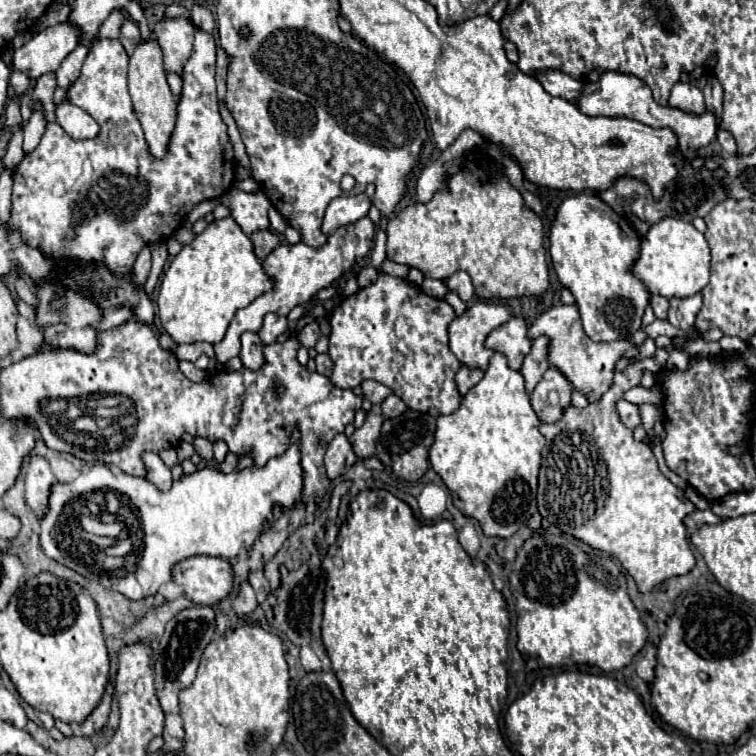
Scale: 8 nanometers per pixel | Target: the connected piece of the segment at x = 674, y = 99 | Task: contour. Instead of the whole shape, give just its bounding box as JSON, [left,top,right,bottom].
[669,83,705,113]

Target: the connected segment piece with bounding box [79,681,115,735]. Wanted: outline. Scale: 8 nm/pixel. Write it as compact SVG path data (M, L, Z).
M113 681L107 683L105 693L99 701L99 705L93 709L93 713L79 725L79 733L81 735L89 735L89 733L97 733L97 729L101 729L101 725L105 725L109 711L111 711L111 701L113 701L113 693L115 693L115 685Z

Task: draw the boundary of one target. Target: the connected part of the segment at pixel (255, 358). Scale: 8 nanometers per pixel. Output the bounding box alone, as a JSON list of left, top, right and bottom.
[239,333,263,371]

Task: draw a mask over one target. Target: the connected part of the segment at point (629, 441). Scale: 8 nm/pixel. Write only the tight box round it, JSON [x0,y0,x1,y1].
[537,349,695,593]

